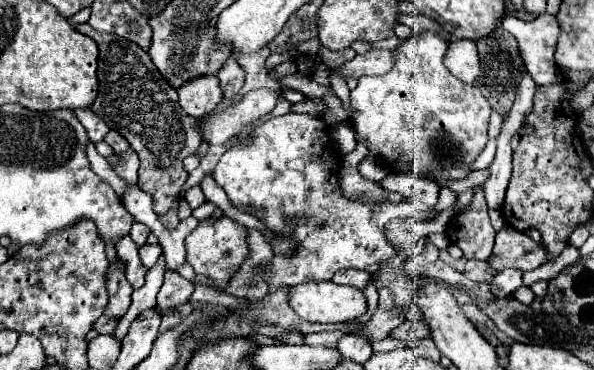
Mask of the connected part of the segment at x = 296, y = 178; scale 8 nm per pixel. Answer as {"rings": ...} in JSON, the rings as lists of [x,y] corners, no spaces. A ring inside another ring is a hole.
{"rings":[[[288,113],[256,125],[250,139],[238,139],[222,155],[212,173],[234,207],[252,205],[274,231],[298,241],[292,257],[274,257],[264,269],[270,289],[308,281],[330,281],[338,269],[362,269],[372,275],[396,257],[396,247],[384,237],[384,225],[394,217],[416,213],[410,203],[362,205],[342,197],[338,159],[330,149],[330,135],[316,115]]]}

